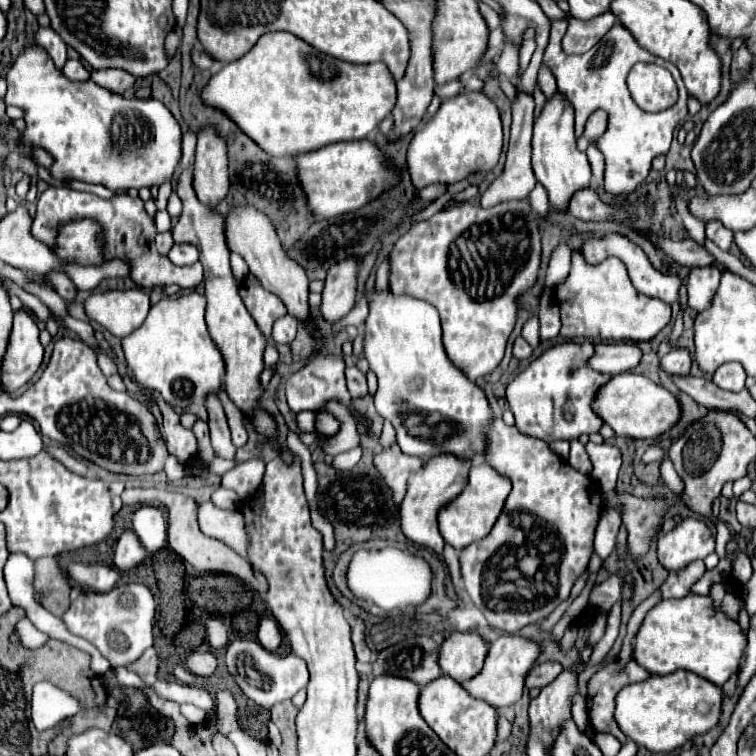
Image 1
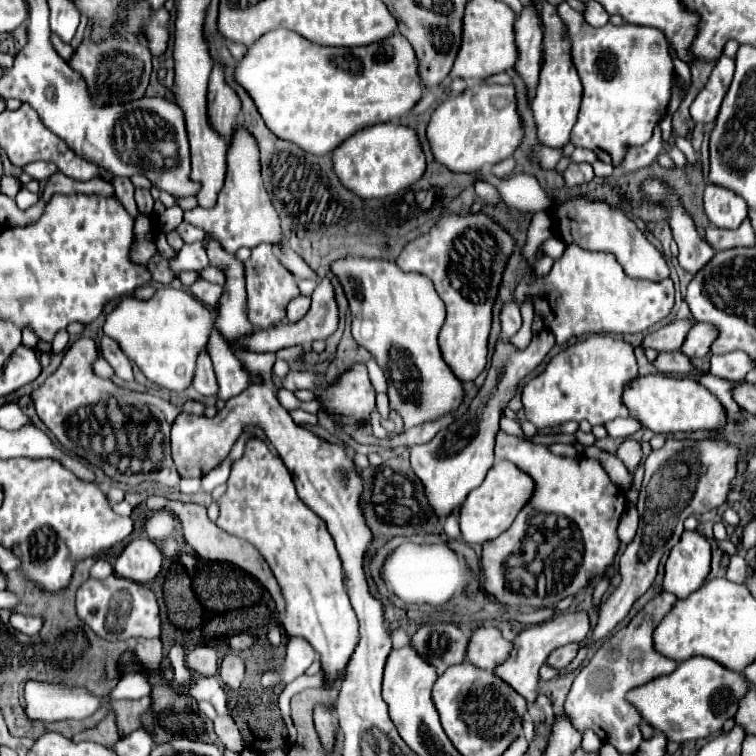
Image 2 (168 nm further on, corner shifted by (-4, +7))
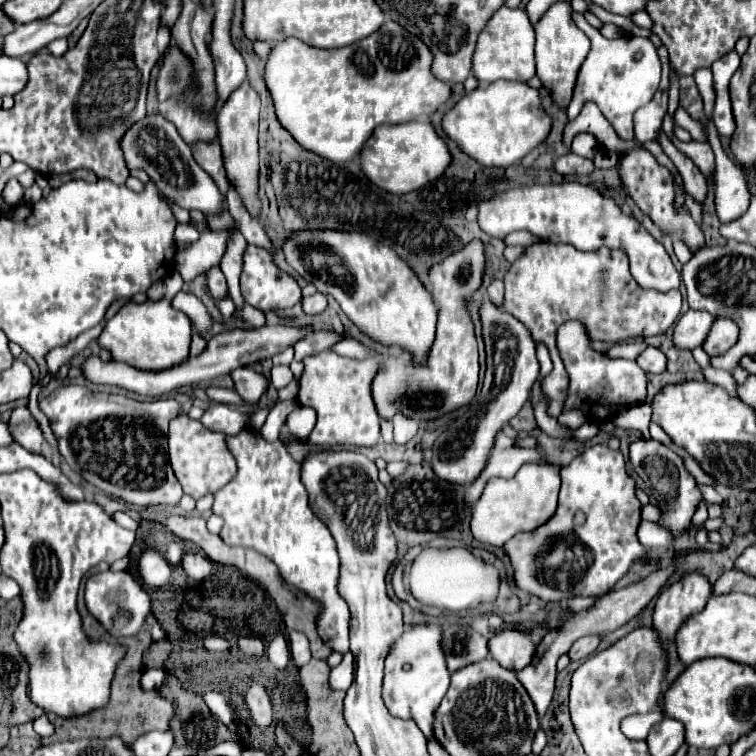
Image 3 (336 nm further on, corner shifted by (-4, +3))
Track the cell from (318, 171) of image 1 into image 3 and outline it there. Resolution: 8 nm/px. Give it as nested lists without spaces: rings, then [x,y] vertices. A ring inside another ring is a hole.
[[[408,121],[402,125],[378,125],[370,141],[358,155],[364,177],[376,187],[392,195],[404,195],[424,187],[444,173],[450,163],[450,153],[444,139],[436,135],[430,121]]]

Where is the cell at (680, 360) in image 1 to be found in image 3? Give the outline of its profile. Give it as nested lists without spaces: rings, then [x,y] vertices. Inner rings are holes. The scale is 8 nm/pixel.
[[[716,319],[708,337],[702,343],[702,349],[710,357],[716,357],[716,355],[726,353],[726,349],[730,349],[730,345],[734,345],[736,339],[738,339],[738,327],[734,325],[734,321]]]

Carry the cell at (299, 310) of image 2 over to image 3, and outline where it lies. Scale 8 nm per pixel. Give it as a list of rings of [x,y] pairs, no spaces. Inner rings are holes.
[[[314,293],[314,295],[302,299],[302,311],[306,315],[318,315],[318,313],[322,313],[326,309],[326,305],[328,303],[326,303],[326,295],[324,293]]]

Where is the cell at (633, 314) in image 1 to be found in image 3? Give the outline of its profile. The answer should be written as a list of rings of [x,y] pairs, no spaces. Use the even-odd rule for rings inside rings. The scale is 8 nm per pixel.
[[[538,243],[532,247],[526,247],[526,253],[512,263],[510,271],[504,277],[506,283],[506,295],[504,295],[504,311],[514,315],[520,323],[526,325],[526,329],[532,333],[536,341],[546,343],[550,349],[550,357],[553,370],[540,381],[542,393],[550,399],[548,403],[548,415],[560,417],[563,411],[564,401],[568,391],[568,374],[564,371],[564,364],[556,344],[556,331],[566,321],[580,321],[588,333],[588,337],[598,337],[598,341],[618,343],[626,339],[638,339],[638,337],[652,337],[664,333],[680,313],[680,291],[654,291],[654,289],[642,289],[628,271],[628,257],[622,251],[612,251],[608,247],[600,247],[590,253],[582,253],[570,245],[564,243]]]

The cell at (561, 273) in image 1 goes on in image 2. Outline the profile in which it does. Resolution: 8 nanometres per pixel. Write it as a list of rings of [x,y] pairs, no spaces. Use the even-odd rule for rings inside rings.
[[[550,237],[546,239],[542,245],[540,245],[540,251],[552,259],[558,259],[562,253],[564,253],[564,243],[558,239],[558,237]]]

